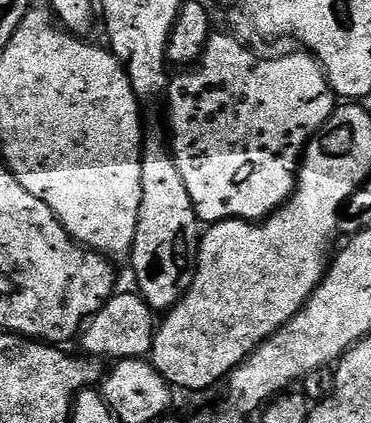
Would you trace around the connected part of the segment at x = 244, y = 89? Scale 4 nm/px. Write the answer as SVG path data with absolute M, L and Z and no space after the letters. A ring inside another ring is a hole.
M213 32L208 38L204 54L195 67L185 68L183 71L171 78L168 82L166 102L168 101L167 128L170 130L170 144L172 154L176 157L178 171L182 171L182 179L186 179L186 191L190 191L190 199L196 208L196 215L204 223L215 223L218 221L263 221L265 217L271 216L280 206L288 202L292 192L296 189L296 178L300 172L300 162L304 156L304 149L308 142L324 128L338 108L338 98L332 92L328 77L320 67L320 62L307 51L296 51L300 53L288 53L285 57L272 57L269 61L259 61L242 42L228 33Z

